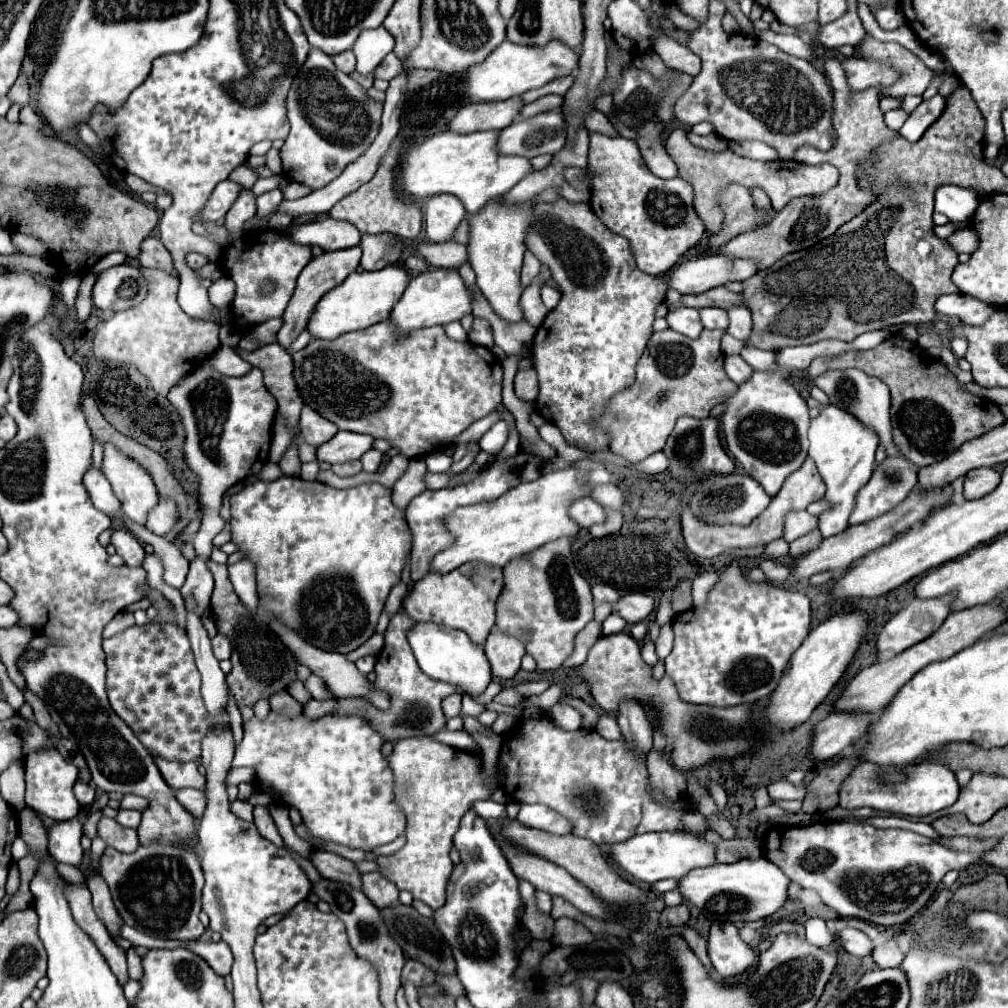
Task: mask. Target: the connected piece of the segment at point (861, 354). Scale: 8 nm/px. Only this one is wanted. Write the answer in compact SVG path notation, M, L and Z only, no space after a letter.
M890 333L878 347L868 351L846 351L814 359L808 367L808 381L814 381L830 369L850 367L860 369L866 375L874 375L888 385L892 395L890 413L894 443L902 455L918 467L926 467L948 457L948 453L958 449L964 441L984 435L1000 423L1000 409L996 403L988 403L986 399L968 393L940 359L934 359L926 349L908 341L902 333Z

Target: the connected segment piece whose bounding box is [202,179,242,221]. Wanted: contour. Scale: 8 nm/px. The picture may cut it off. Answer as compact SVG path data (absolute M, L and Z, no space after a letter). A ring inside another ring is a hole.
M228 179L220 181L214 187L214 191L212 191L212 195L210 195L210 199L204 207L202 217L206 221L220 221L226 215L226 211L230 209L230 205L238 199L240 191L242 191L242 185L238 185L234 181L228 181Z

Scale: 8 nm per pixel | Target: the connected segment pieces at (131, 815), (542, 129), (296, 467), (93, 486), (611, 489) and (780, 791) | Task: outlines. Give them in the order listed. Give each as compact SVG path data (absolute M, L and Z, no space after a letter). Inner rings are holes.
M118 811L116 815L116 821L122 825L122 827L138 827L138 821L140 821L140 811Z
M546 111L532 119L512 123L498 135L498 151L502 155L536 157L558 153L566 145L566 121L560 111Z
M296 445L286 451L286 455L282 457L282 461L278 465L284 475L300 475L300 461L298 461L298 453L296 453Z
M90 469L86 475L84 475L84 485L90 493L90 499L94 503L94 507L102 513L106 513L108 517L116 519L116 517L122 517L122 505L120 501L116 499L116 495L112 493L112 487L110 483L106 481L106 477L102 477L102 473L98 469Z
M596 485L592 489L590 497L594 501L598 501L600 505L606 505L612 509L622 509L622 505L624 505L624 495L616 485Z
M786 779L770 783L768 785L770 799L804 799L806 797L806 785L794 785Z

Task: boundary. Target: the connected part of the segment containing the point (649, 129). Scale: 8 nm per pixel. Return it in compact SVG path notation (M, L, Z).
M646 121L642 127L636 129L636 133L638 133L636 145L640 149L640 155L646 163L646 167L660 179L674 179L676 165L666 155L666 149L662 145L664 125L658 121Z

